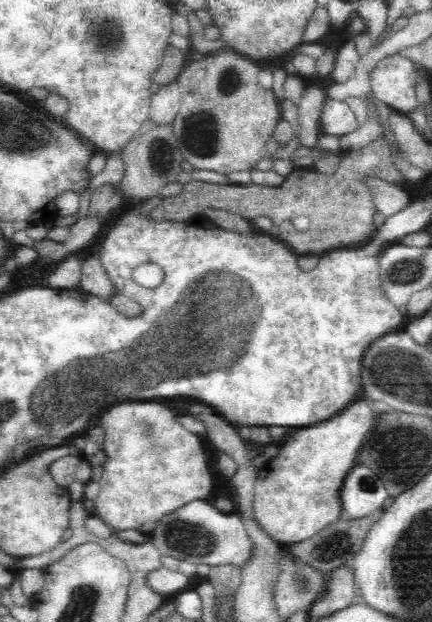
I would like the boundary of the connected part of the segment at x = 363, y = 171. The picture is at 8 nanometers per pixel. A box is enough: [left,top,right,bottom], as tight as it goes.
[148,135,407,255]

